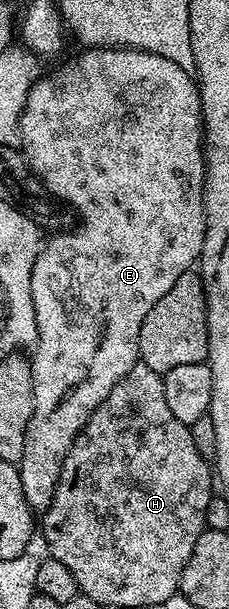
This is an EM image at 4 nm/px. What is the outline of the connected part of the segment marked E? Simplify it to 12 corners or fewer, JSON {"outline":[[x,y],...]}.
{"outline":[[87,47],[20,148],[82,225],[32,266],[45,514],[72,442],[199,263],[195,77]]}

